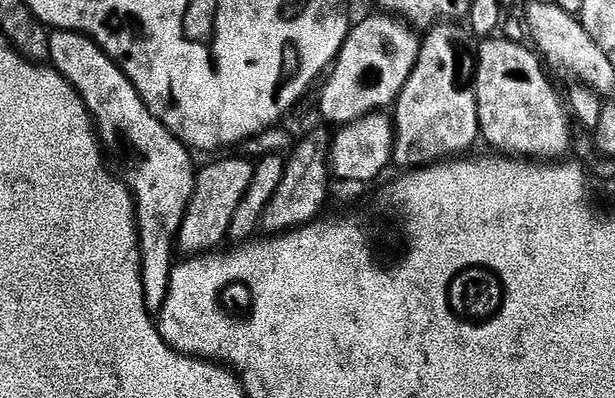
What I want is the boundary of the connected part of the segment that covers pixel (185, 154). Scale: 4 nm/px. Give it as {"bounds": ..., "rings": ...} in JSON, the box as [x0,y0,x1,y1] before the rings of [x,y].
{"bounds":[48,31,198,314],"rings":[[[53,31],[48,37],[48,60],[51,67],[61,72],[71,82],[76,93],[82,98],[86,110],[92,115],[92,122],[96,125],[96,134],[101,145],[109,153],[112,151],[114,155],[120,156],[119,175],[127,184],[136,208],[140,282],[144,288],[144,304],[148,307],[149,313],[156,314],[166,298],[168,276],[174,265],[172,248],[174,252],[174,245],[180,235],[180,223],[186,214],[196,185],[198,168],[197,165],[192,165],[193,153],[169,128],[162,126],[162,122],[158,122],[154,114],[150,114],[138,90],[134,90],[130,78],[122,74],[120,67],[89,36],[84,36],[80,32]]]}

